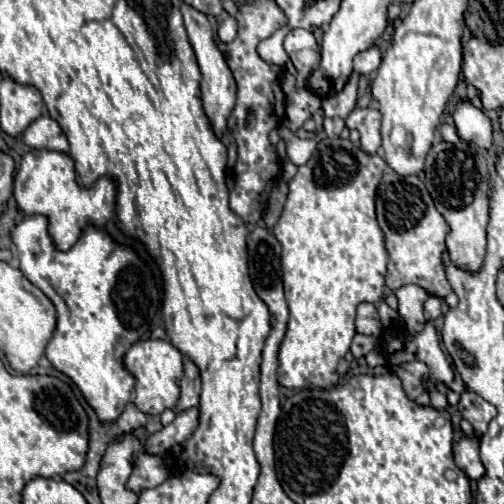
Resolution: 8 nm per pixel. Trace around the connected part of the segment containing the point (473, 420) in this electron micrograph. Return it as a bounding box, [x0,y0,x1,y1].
[460,392,496,436]

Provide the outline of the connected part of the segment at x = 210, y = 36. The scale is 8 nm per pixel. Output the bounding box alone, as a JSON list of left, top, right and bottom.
[182,4,236,136]

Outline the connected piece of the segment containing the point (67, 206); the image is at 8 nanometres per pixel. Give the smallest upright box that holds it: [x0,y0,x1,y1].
[14,150,116,250]

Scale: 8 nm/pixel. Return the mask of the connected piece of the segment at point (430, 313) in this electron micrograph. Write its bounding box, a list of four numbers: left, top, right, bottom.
[424,296,442,320]

